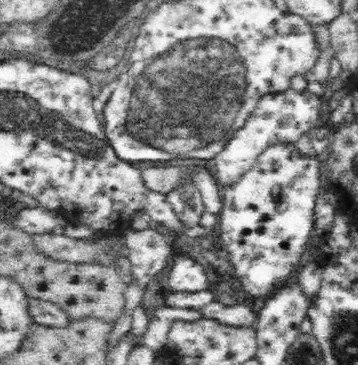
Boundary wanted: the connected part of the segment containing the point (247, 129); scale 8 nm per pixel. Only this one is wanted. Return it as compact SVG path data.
M288 89L278 94L266 95L259 99L257 108L247 119L244 127L236 130L232 138L225 141L225 146L216 155L212 155L212 151L200 151L200 155L194 159L208 160L206 163L221 188L236 183L236 180L252 167L256 156L264 151L268 143L278 138L298 141L302 134L317 127L318 119L322 115L322 107L324 107L324 97L312 95L307 91L298 93Z

